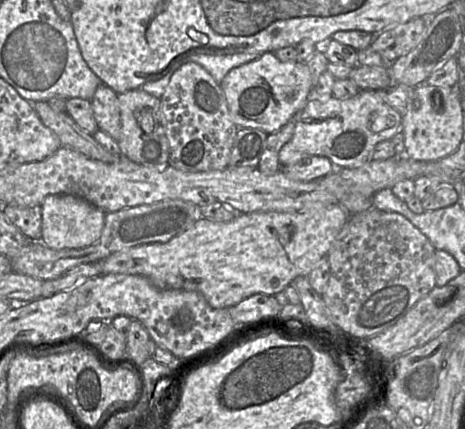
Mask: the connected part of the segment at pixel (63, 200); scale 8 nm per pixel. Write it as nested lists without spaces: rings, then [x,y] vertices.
[[[71,194],[47,196],[41,203],[42,234],[40,241],[54,250],[81,249],[97,242],[106,213],[83,198]]]

